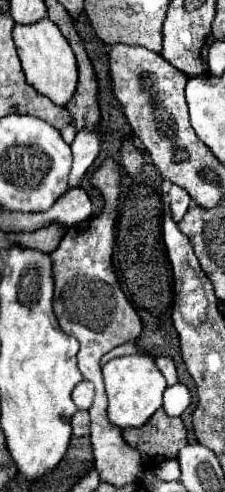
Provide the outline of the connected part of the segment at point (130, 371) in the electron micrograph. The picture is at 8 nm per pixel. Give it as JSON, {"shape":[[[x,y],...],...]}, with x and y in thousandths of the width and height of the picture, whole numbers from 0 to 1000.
{"shape":[[[671,722],[511,726],[458,746],[458,766],[467,766],[467,795],[484,807],[484,827],[476,827],[484,856],[529,864],[538,872],[627,868],[716,827],[716,803],[742,778]]]}

